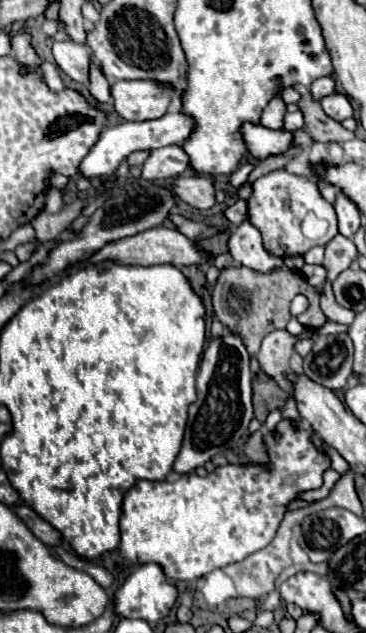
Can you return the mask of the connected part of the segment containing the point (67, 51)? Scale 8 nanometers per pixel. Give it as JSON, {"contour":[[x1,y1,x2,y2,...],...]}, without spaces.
{"contour":[[71,40,55,42,53,44,53,58,57,66,71,76,79,84,89,82,89,60,91,60,91,48,87,44,77,44]]}

